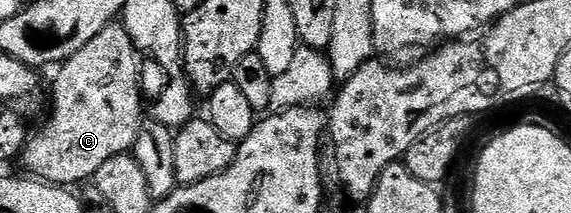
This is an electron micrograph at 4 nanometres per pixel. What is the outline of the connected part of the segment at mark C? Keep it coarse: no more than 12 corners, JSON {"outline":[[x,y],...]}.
{"outline":[[111,24],[57,67],[20,155],[70,188],[133,151],[138,57]]}

